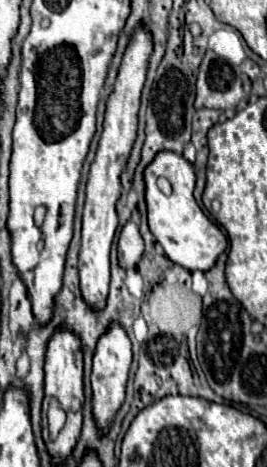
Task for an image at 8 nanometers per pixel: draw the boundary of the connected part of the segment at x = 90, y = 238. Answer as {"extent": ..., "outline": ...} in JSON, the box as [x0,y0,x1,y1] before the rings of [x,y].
{"extent":[77,29,153,311],"outline":[[[139,29],[133,35],[129,47],[125,49],[113,93],[107,101],[103,135],[101,135],[97,155],[95,155],[95,161],[91,165],[91,173],[89,173],[89,181],[87,181],[87,199],[85,199],[85,209],[83,209],[83,237],[81,237],[81,251],[79,251],[77,269],[79,269],[79,283],[81,283],[83,301],[93,311],[105,309],[105,301],[107,301],[107,293],[109,293],[109,251],[111,251],[115,229],[117,229],[115,203],[117,203],[119,193],[121,193],[119,175],[125,169],[127,157],[129,157],[133,141],[135,141],[139,99],[141,99],[143,83],[145,83],[145,73],[147,73],[151,49],[153,49],[151,35],[145,29]]]}

